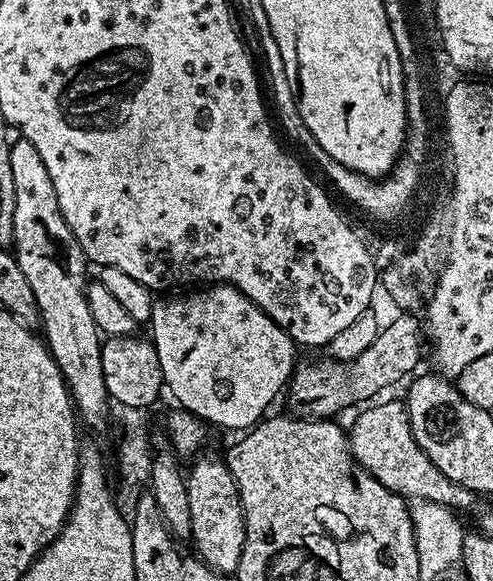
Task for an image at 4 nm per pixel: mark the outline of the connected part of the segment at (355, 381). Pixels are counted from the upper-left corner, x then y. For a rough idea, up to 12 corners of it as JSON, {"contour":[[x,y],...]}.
{"contour":[[400,312],[357,358],[301,361],[287,409],[332,418],[407,379],[426,330]]}

